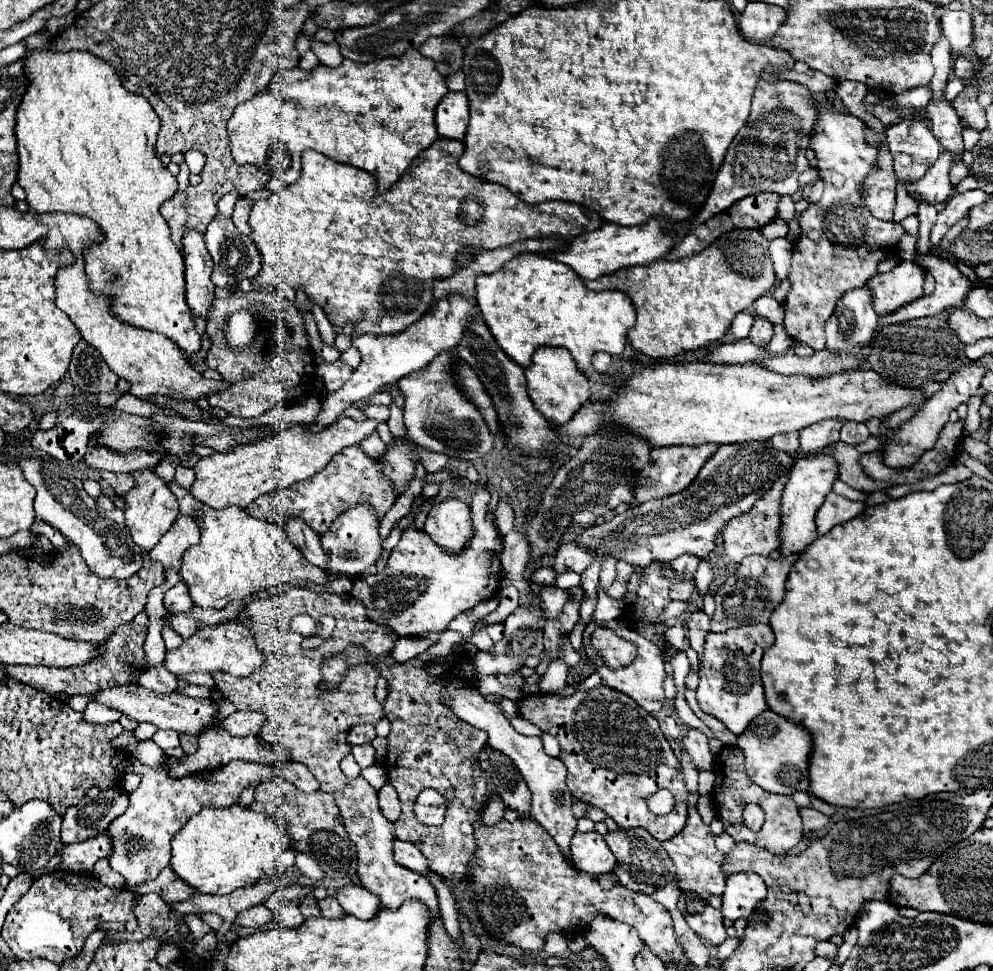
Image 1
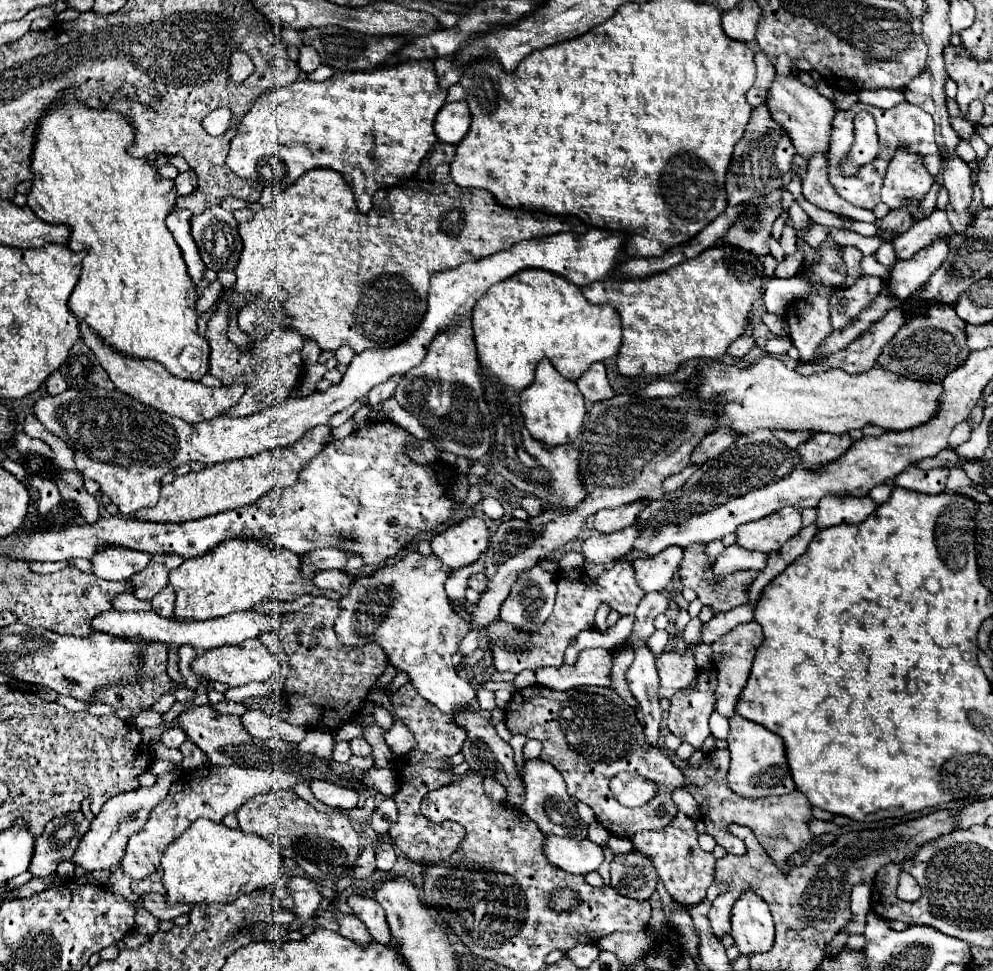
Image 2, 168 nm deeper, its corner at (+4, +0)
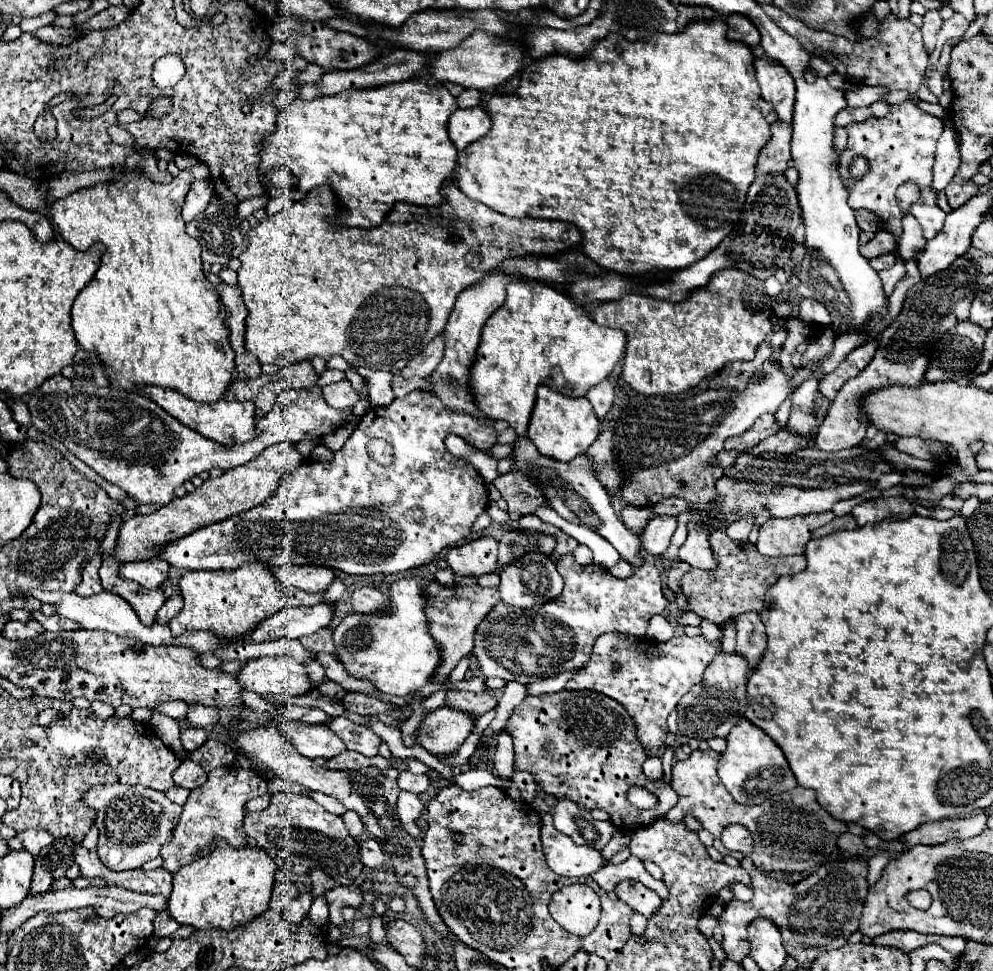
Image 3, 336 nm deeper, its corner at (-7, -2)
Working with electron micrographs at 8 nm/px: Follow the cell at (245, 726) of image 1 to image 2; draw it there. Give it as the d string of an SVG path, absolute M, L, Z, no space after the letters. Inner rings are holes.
M248 711L242 717L244 729L256 739L282 739L288 743L300 743L306 737L306 729L290 725L288 721L274 717L266 711Z

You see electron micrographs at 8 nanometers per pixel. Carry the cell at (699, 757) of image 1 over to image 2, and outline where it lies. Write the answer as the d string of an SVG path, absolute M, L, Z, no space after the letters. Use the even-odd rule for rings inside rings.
M700 671L696 687L676 691L668 713L668 729L682 741L700 749L710 735L708 719L716 709L716 671Z

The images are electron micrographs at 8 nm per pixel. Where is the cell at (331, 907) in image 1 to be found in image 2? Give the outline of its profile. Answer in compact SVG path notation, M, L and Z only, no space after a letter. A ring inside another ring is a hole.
M338 909L332 911L338 917L338 925L340 925L340 935L344 935L350 941L356 941L356 945L360 947L368 947L372 943L372 935L368 933L366 925L352 915L344 915Z

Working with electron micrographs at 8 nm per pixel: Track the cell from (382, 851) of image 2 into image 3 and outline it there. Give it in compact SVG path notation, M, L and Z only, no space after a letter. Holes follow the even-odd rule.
M365 839L365 841L361 841L359 849L361 849L363 865L367 865L371 869L379 869L387 861L387 855L385 855L385 851L383 851L383 847L381 847L381 843L377 839Z

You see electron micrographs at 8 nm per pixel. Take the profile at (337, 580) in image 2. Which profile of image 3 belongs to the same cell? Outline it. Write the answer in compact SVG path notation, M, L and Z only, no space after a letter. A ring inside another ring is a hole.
M357 587L351 595L351 603L357 613L375 613L389 607L389 599L375 587Z

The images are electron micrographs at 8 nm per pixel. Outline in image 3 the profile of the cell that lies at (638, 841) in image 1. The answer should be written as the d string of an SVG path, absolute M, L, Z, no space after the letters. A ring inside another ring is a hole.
M633 879L621 881L615 887L615 893L621 901L625 901L631 909L635 909L637 913L645 917L651 917L655 911L659 911L659 903L663 903L655 891L647 889L643 883L633 881Z

